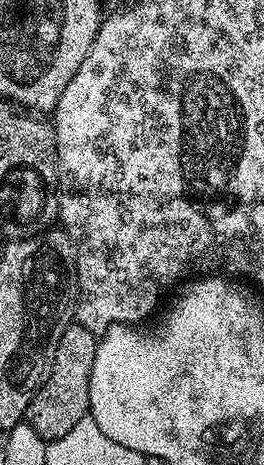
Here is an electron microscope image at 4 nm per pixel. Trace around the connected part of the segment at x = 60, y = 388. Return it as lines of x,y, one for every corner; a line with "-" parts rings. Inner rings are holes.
79,323
70,324
66,331
62,331
52,370
49,371
44,384
30,399
26,414
26,424
34,427
34,431
42,435
45,443
62,439
66,431
72,430
74,423
89,416
90,371
94,371
97,340
97,334
91,333
85,325

